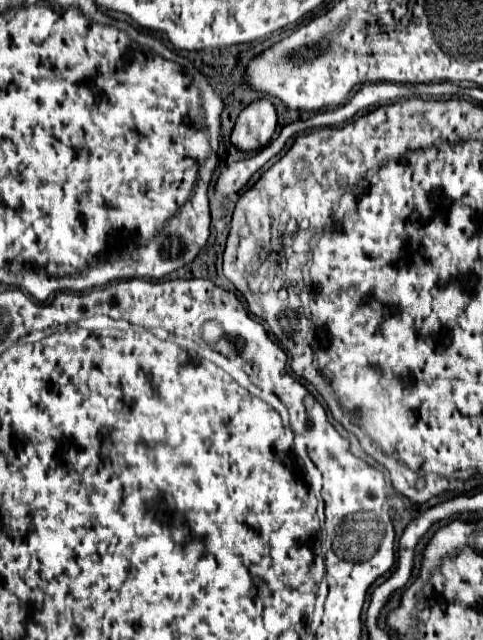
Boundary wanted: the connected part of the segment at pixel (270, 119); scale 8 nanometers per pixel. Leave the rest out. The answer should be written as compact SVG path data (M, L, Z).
M265 97L249 103L231 133L231 143L243 151L257 151L269 143L277 127L277 111Z

